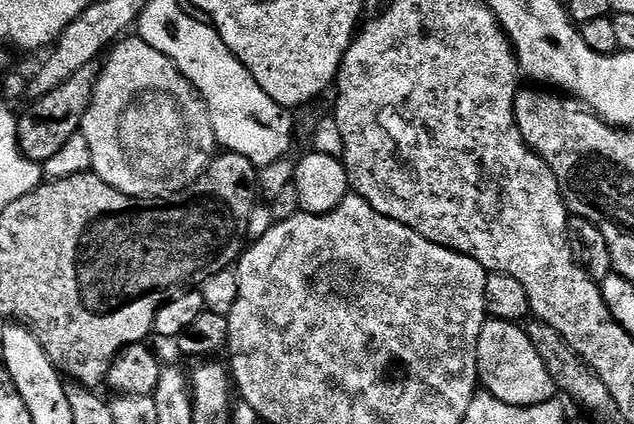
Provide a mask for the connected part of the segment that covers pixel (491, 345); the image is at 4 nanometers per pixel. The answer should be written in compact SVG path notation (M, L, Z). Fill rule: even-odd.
M490 318L482 326L479 333L477 347L477 377L480 386L488 394L495 396L499 401L503 401L512 407L534 407L540 403L554 402L558 394L555 381L535 345L531 341L528 330L520 322L507 319Z

